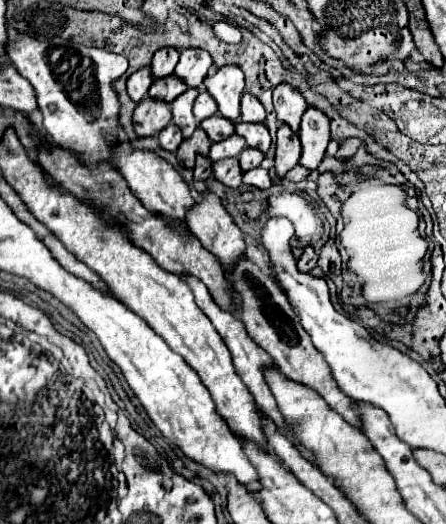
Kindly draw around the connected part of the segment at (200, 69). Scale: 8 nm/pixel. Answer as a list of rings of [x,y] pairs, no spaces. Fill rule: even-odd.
[[[185,49],[181,51],[181,59],[173,71],[177,79],[181,79],[187,87],[199,89],[203,85],[203,79],[207,77],[207,71],[211,67],[211,57],[203,49]]]

